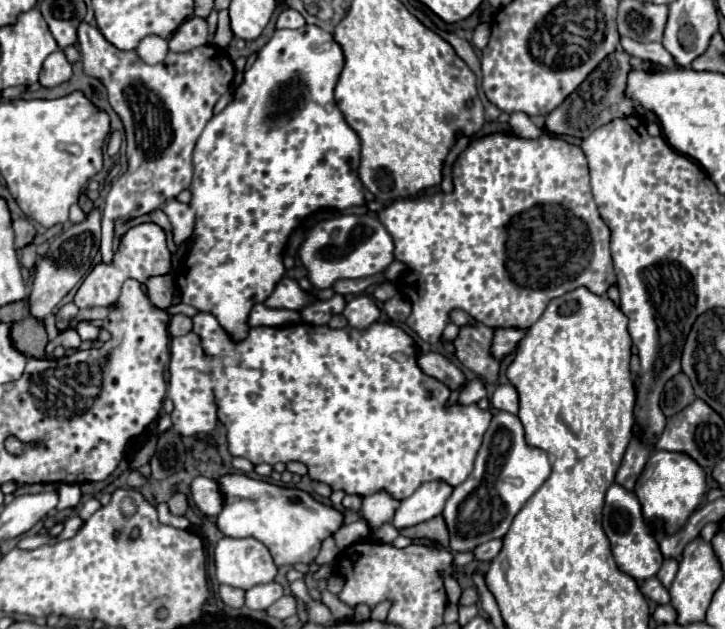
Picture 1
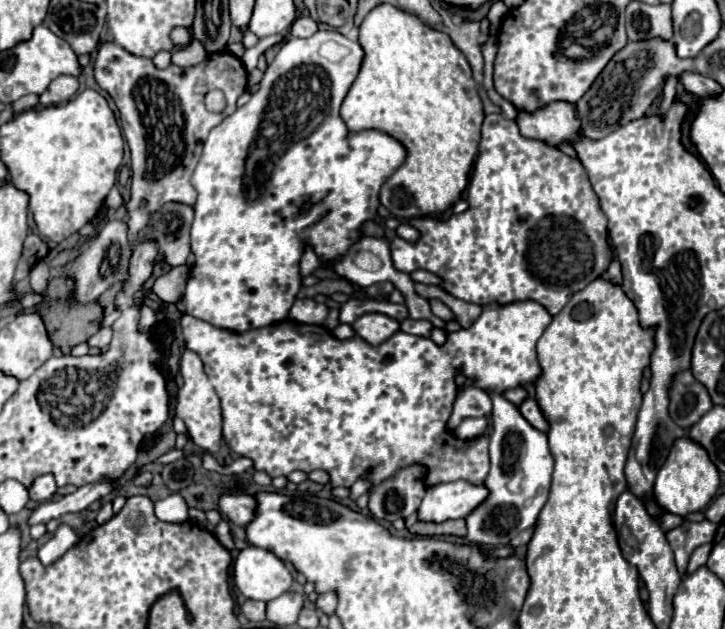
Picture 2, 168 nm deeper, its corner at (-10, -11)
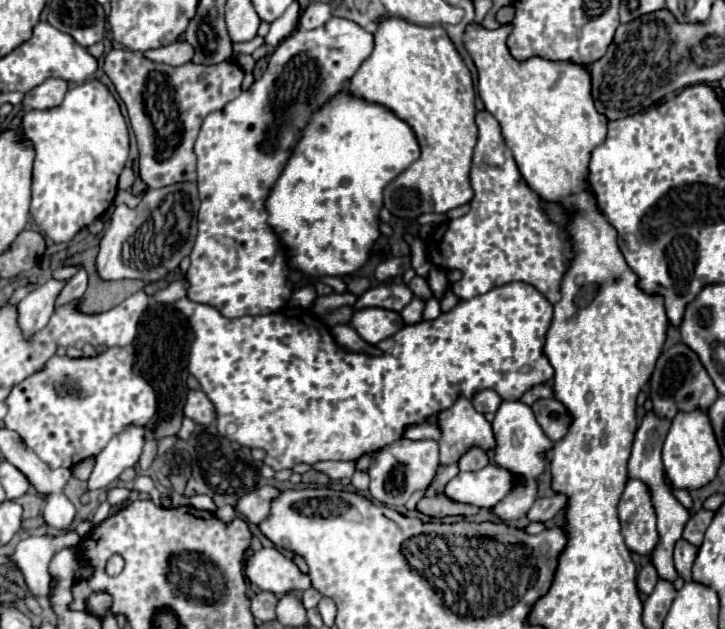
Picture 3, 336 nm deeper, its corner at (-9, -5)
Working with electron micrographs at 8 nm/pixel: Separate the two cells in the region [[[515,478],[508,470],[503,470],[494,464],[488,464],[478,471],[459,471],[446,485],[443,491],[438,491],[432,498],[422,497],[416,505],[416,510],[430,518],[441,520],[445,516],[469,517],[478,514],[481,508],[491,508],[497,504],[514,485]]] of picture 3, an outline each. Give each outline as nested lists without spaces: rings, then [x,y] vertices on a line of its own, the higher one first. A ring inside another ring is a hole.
[[[489,463],[478,471],[459,471],[445,485],[443,497],[478,509],[491,508],[510,492],[514,482],[508,470]]]
[[[438,491],[432,498],[422,497],[416,505],[416,510],[437,520],[444,519],[445,516],[463,516],[468,520],[480,512],[476,506],[451,502],[449,498],[443,497],[443,491]]]

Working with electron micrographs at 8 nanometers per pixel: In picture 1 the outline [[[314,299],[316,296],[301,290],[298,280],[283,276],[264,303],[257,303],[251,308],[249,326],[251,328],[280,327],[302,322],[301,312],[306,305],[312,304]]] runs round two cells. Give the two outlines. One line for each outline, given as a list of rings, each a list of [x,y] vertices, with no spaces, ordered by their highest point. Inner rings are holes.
[[[283,276],[275,285],[273,293],[264,301],[270,309],[288,309],[290,311],[302,312],[306,305],[312,304],[316,296],[310,292],[301,290],[298,280]]]
[[[257,303],[251,308],[248,323],[254,327],[280,327],[285,324],[297,324],[303,321],[303,313],[288,309],[270,309],[264,303]]]

